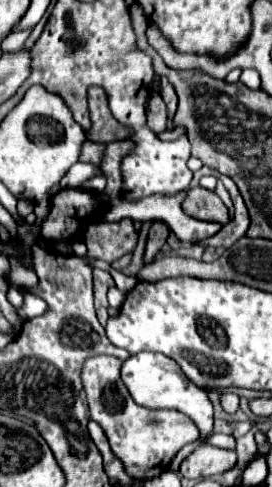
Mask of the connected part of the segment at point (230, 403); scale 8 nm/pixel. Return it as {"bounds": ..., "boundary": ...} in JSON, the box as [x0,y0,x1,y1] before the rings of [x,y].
{"bounds":[221,392,239,414],"boundary":[[[227,392],[221,396],[221,406],[227,414],[235,414],[239,410],[239,396],[233,392]]]}

